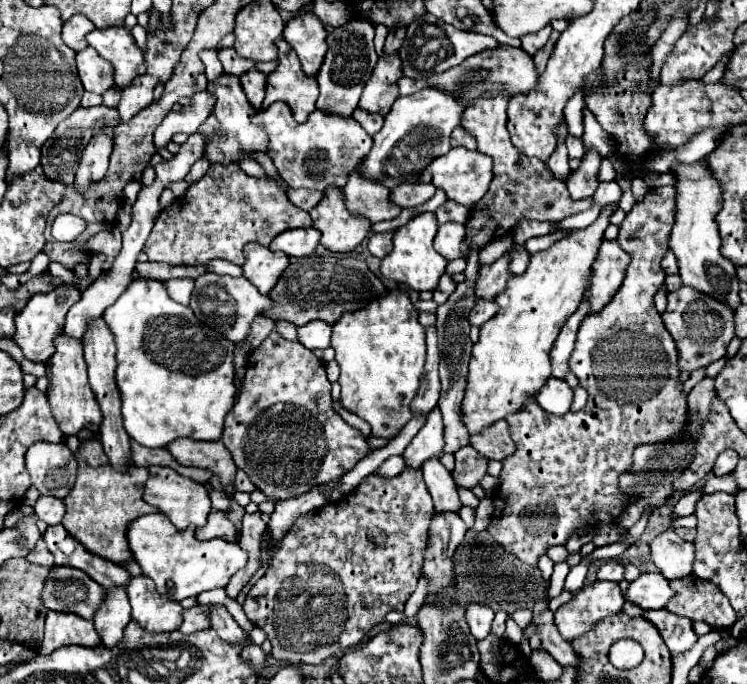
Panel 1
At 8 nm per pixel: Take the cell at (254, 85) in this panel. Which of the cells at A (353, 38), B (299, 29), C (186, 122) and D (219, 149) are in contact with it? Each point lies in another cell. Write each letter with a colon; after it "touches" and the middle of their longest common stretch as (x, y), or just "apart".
A: apart
B: apart
C: apart
D: touches (246, 95)

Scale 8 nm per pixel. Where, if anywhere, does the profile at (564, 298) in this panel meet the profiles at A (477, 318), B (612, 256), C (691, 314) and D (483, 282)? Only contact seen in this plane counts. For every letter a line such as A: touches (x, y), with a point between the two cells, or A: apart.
A: touches (494, 315)
B: touches (595, 258)
C: apart
D: touches (506, 287)

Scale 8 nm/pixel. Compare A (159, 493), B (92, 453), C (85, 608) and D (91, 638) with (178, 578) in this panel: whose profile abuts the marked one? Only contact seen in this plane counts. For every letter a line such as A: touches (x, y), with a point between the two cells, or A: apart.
A: touches (175, 524)
B: touches (127, 528)
C: apart
D: apart

